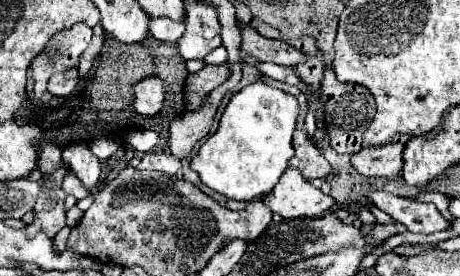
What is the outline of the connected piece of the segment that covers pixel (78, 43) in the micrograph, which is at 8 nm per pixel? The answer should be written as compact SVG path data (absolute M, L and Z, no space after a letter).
M77 23L69 31L57 33L49 41L49 47L45 49L45 53L41 53L33 59L31 69L33 69L33 81L35 81L35 97L41 103L49 103L53 97L47 91L49 77L55 73L61 73L69 67L75 67L79 63L79 55L87 49L91 35L93 35L91 27Z

